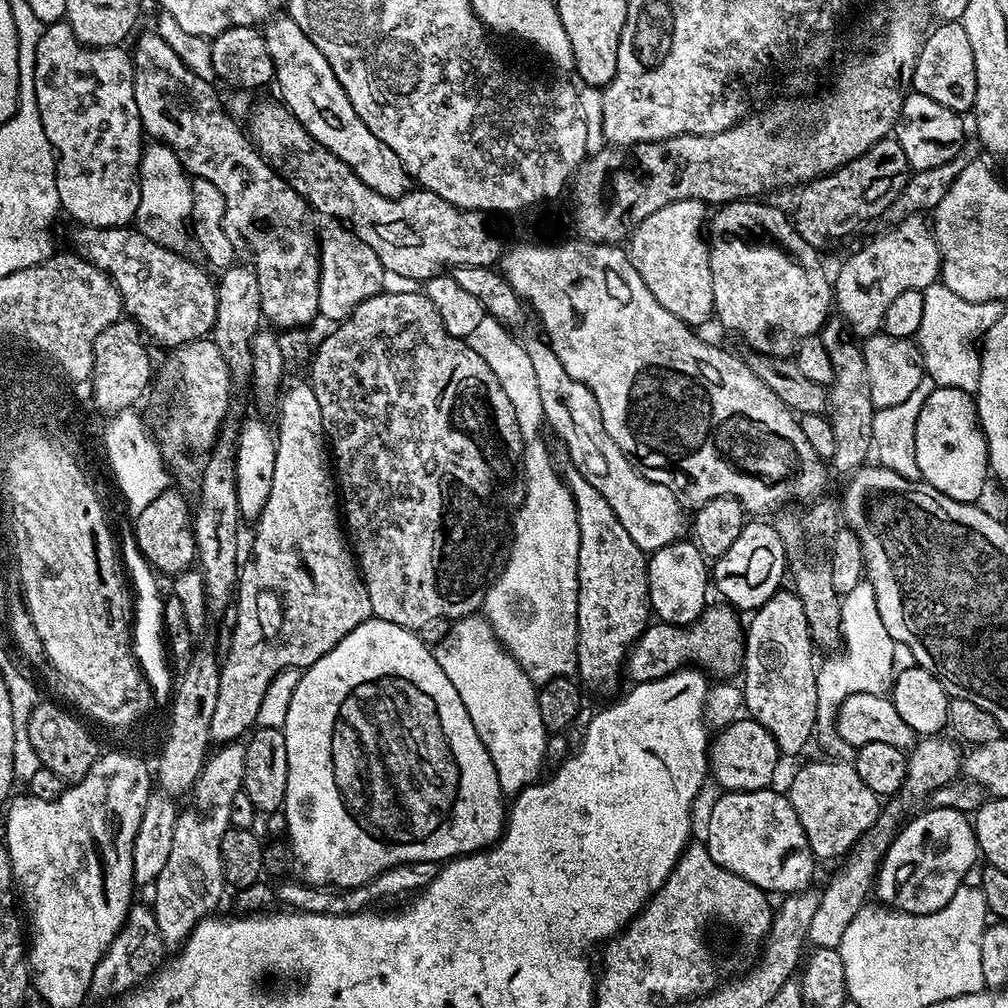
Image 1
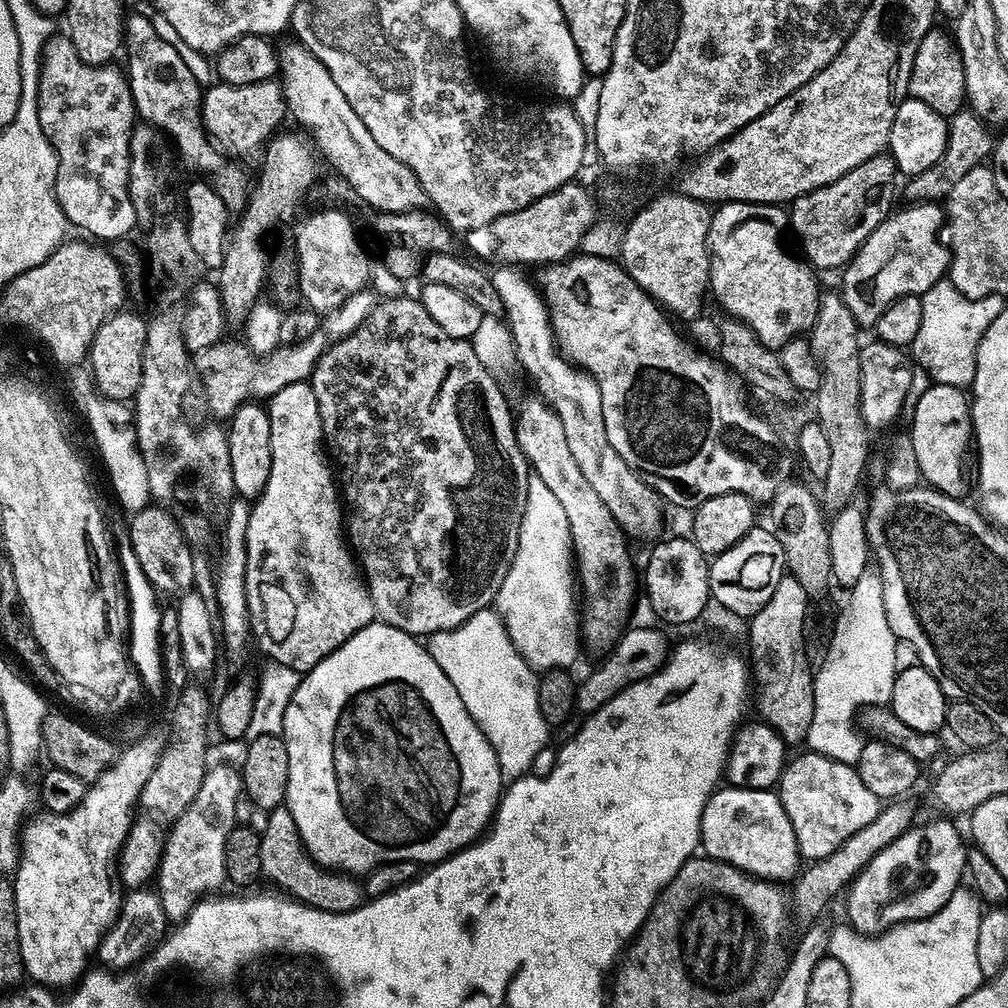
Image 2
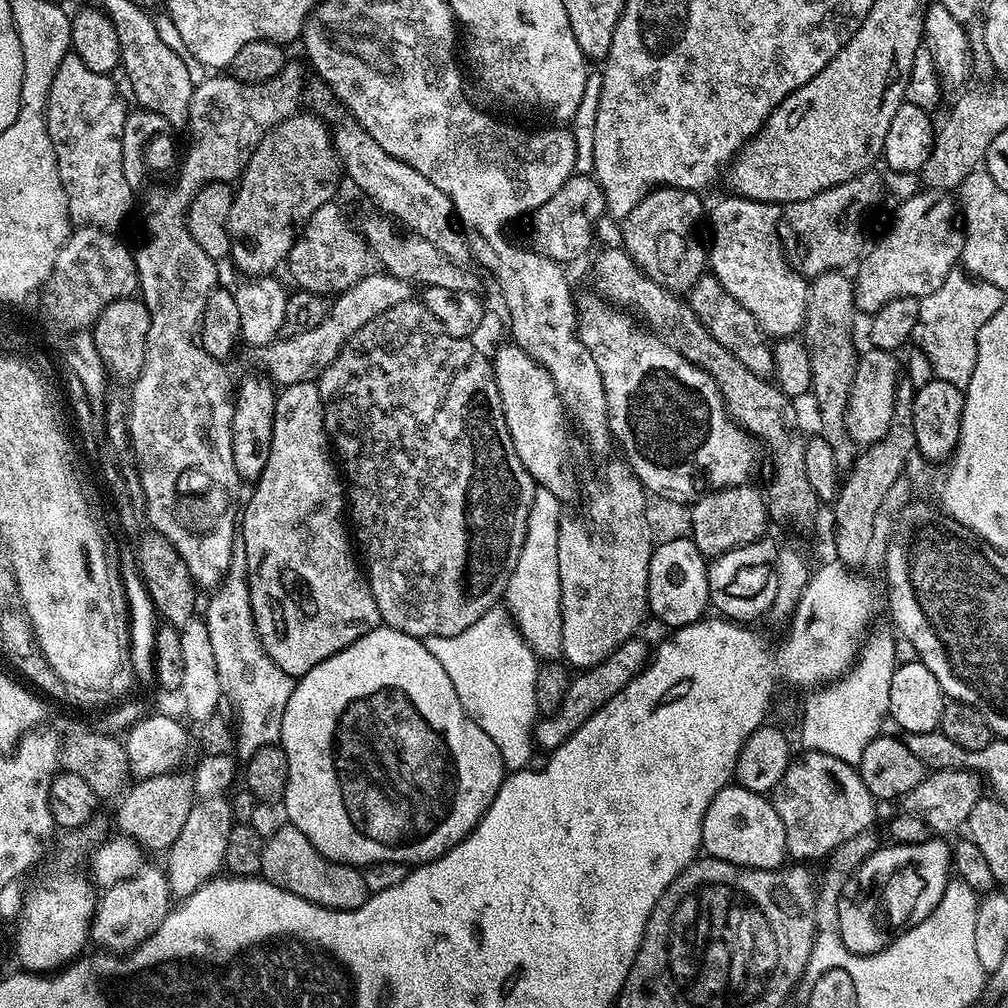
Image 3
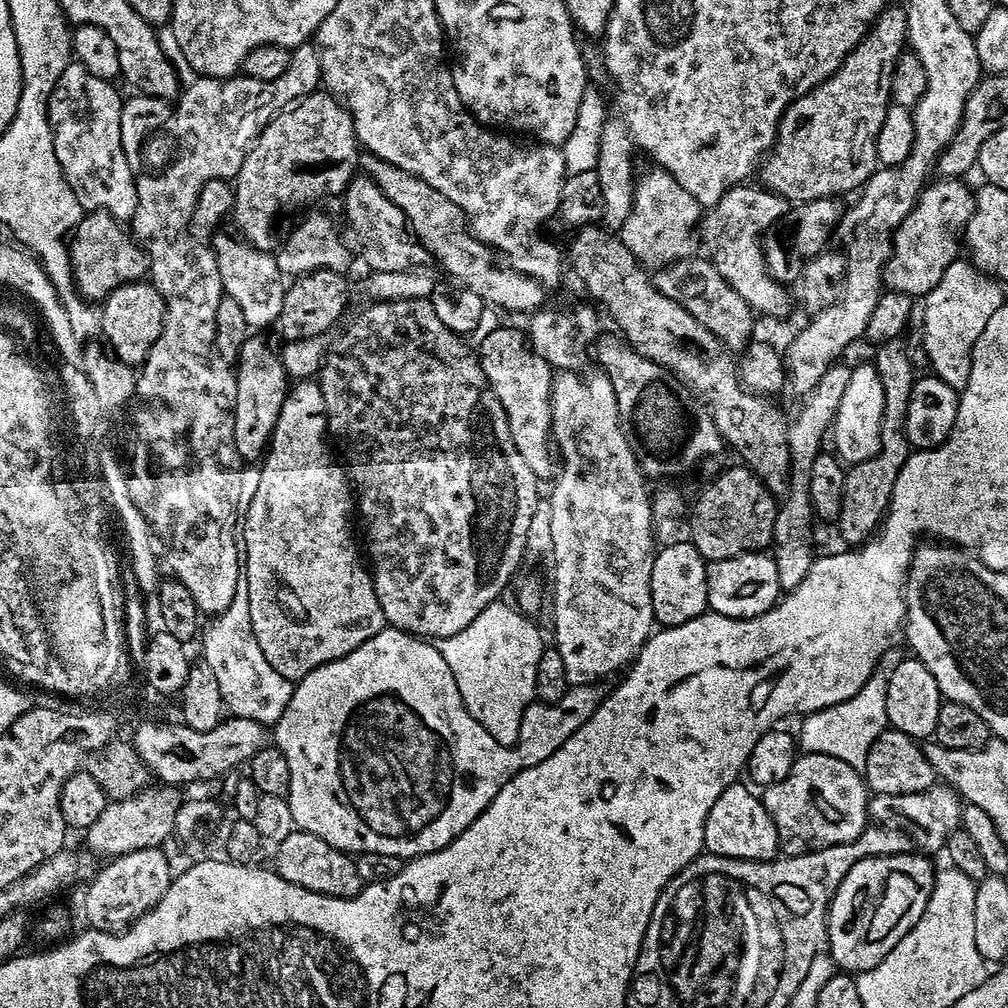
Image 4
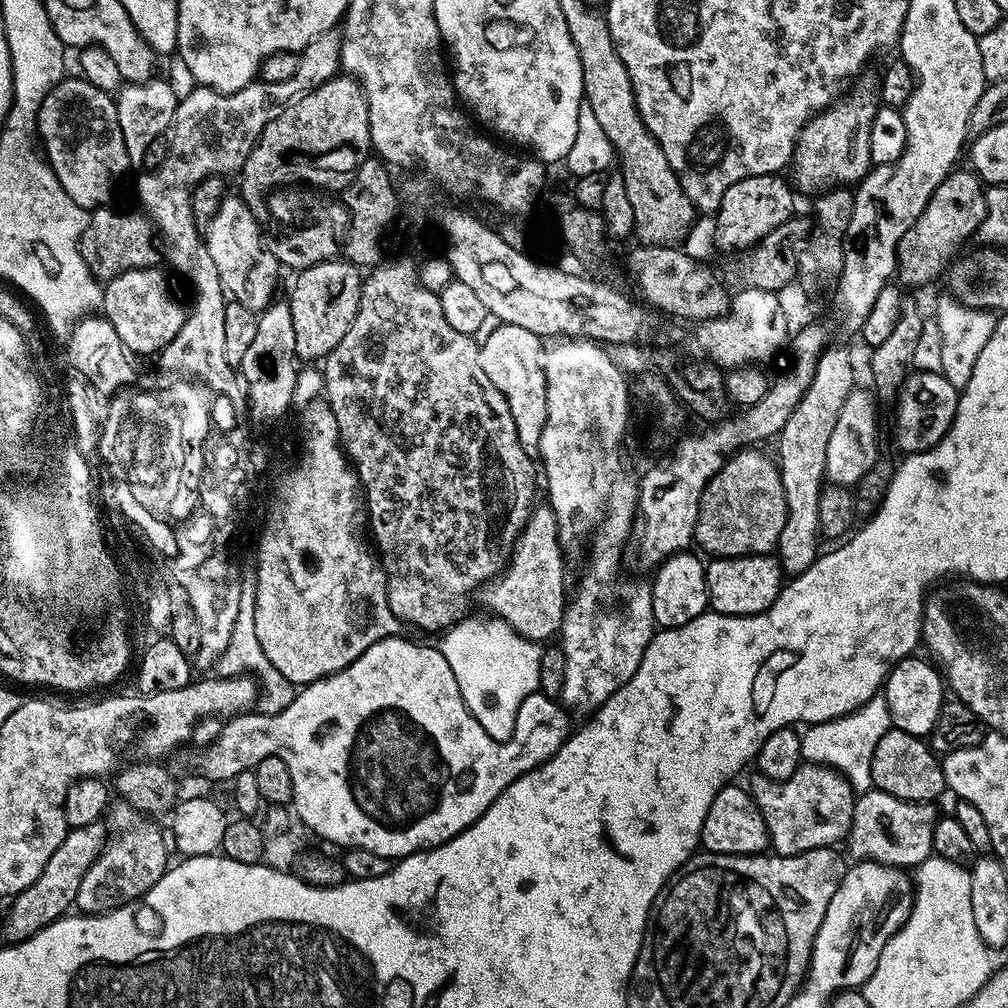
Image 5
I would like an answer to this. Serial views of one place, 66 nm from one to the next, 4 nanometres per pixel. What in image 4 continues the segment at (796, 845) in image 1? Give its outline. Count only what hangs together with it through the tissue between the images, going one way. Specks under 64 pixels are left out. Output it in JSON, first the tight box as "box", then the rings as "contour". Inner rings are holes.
{"box":[704,782,780,860],"contour":[[[737,782],[724,788],[718,802],[714,802],[704,827],[704,846],[711,855],[729,856],[735,860],[777,859],[780,852],[778,830],[763,799],[757,793],[755,796],[751,790],[747,783]]]}

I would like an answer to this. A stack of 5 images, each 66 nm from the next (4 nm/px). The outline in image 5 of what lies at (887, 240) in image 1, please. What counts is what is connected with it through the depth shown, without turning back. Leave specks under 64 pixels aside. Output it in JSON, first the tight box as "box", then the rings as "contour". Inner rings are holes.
{"box":[898,170,986,284],"contour":[[[954,170],[934,190],[926,210],[906,230],[898,249],[898,276],[908,284],[928,284],[940,277],[961,251],[964,240],[977,235],[982,218],[986,218],[986,188],[979,176],[971,170]]]}

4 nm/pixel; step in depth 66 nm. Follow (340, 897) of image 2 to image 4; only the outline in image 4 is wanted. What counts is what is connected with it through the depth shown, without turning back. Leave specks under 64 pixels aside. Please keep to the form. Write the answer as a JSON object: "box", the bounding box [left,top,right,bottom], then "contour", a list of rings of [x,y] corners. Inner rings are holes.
{"box":[273,828,364,897],"contour":[[[295,828],[284,840],[276,844],[275,850],[273,871],[286,881],[302,886],[312,893],[332,897],[354,897],[363,888],[364,883],[358,872],[356,860],[349,853],[331,847],[308,831]]]}

